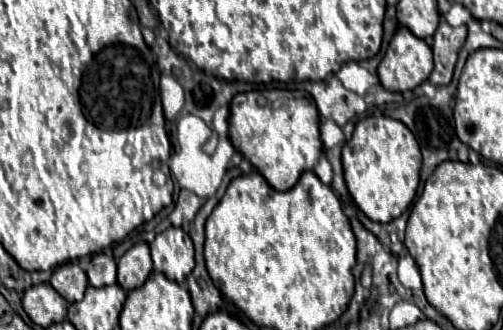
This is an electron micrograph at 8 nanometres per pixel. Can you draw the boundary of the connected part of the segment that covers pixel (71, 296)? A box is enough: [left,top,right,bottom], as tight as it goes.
[51,263,89,303]

